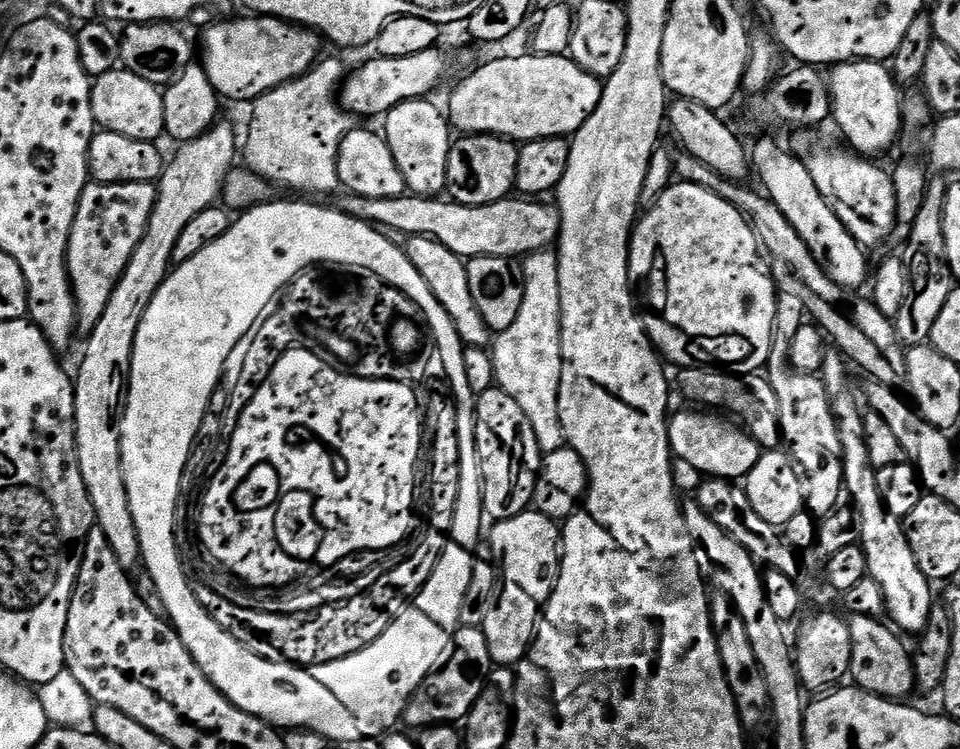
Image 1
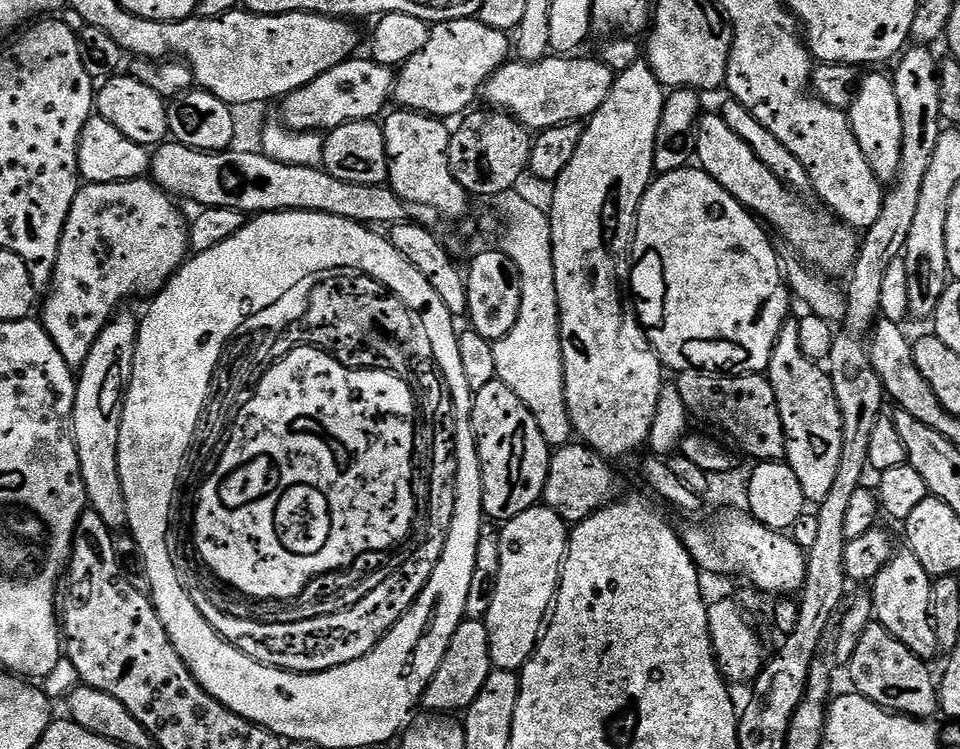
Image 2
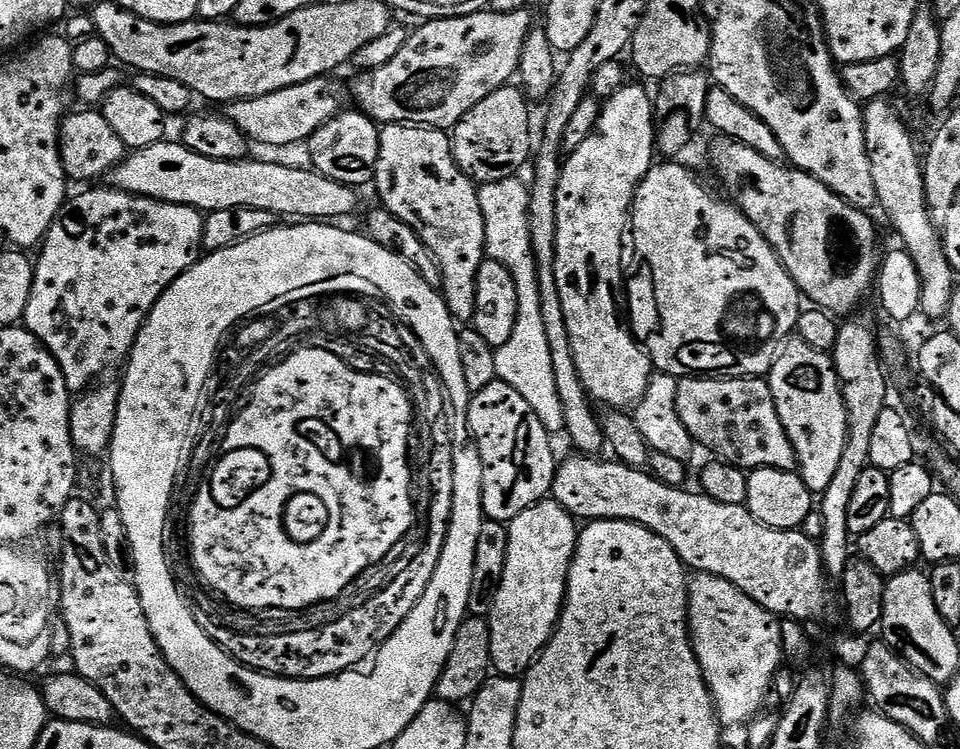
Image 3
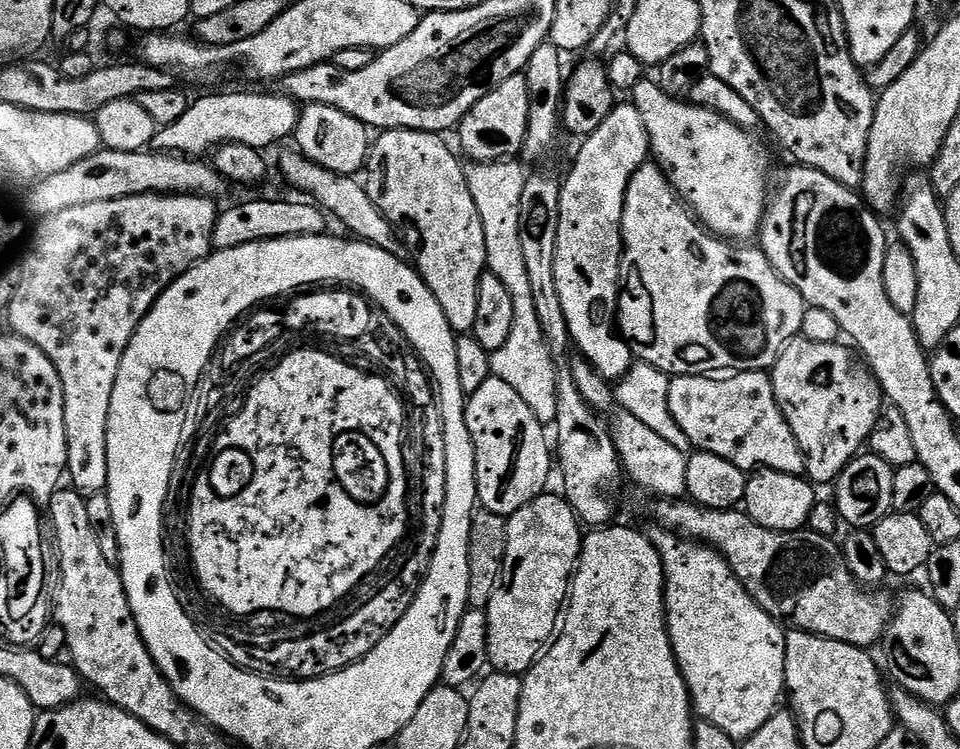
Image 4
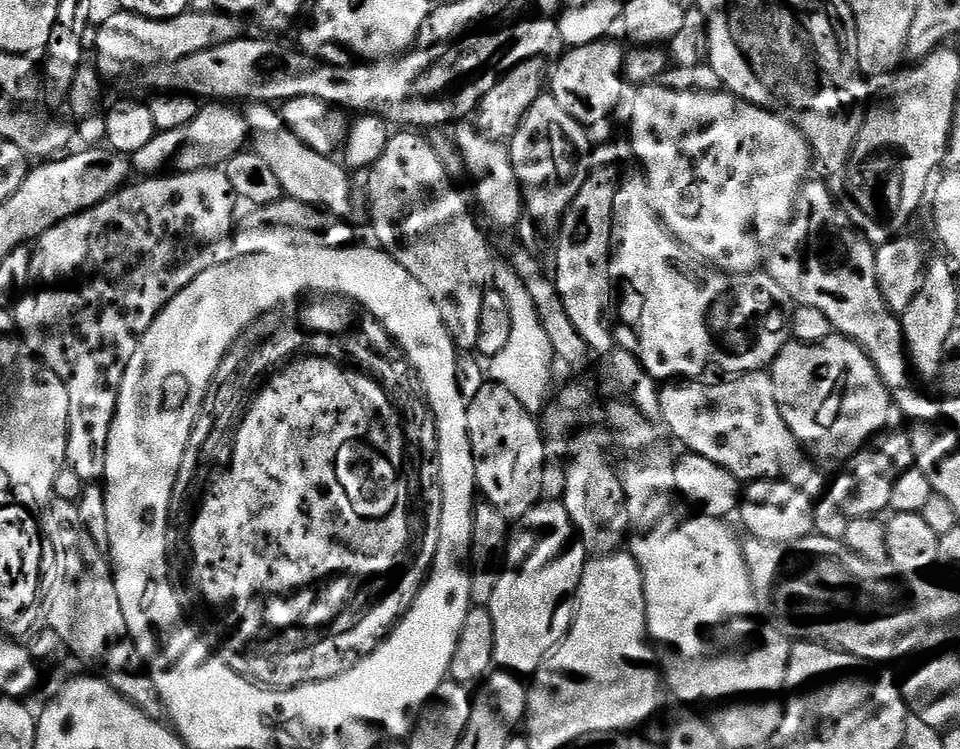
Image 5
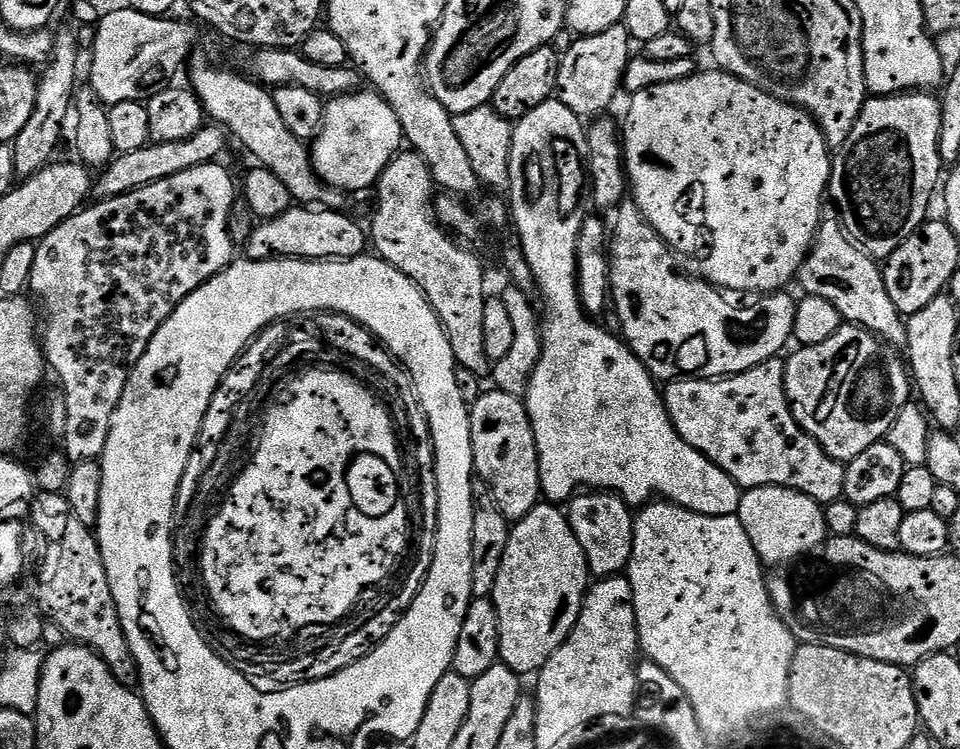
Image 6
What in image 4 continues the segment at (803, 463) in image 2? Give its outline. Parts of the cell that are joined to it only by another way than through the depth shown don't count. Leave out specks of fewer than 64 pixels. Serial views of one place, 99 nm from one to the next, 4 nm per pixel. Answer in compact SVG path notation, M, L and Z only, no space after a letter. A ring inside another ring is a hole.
M797 338L781 350L776 365L770 370L776 405L782 410L798 446L804 451L807 479L816 486L831 485L840 477L844 467L867 445L882 411L880 385L863 367L856 368L851 354L842 345L840 342L823 344Z

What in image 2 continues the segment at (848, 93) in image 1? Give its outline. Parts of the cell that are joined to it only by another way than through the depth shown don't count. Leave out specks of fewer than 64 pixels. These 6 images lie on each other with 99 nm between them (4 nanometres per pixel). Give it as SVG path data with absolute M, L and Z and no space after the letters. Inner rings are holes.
M865 75L856 89L856 97L847 113L848 121L852 123L854 130L854 138L858 138L858 146L862 146L866 162L870 162L870 170L874 170L881 184L891 185L902 162L902 114L898 114L898 98L894 98L891 79L887 75Z

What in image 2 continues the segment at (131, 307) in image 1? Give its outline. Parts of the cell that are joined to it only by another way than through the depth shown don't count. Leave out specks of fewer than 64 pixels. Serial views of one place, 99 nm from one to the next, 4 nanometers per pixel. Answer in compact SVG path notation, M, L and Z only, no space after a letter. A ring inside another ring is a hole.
M128 310L117 311L112 321L102 330L102 334L98 334L86 362L79 369L74 410L72 411L72 437L78 450L78 462L80 463L82 482L86 486L88 508L96 512L98 518L102 518L102 522L106 522L106 526L113 530L128 528L126 498L122 494L122 482L118 474L118 438L120 437L122 414L124 413L124 397L127 396L128 387L132 381L138 331L137 317L134 318L130 313L124 311Z

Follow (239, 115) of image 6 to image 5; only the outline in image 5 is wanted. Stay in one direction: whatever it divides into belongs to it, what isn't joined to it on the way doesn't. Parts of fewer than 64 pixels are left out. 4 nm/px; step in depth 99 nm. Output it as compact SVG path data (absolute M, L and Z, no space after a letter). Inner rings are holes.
M252 102L243 109L244 120L248 123L251 147L270 165L270 170L278 177L278 186L282 186L284 196L289 200L306 202L315 208L323 208L331 216L342 218L353 226L360 226L366 220L366 204L356 193L352 185L349 169L336 158L318 154L318 150L310 150L302 138L284 126L284 119L279 111L268 102Z

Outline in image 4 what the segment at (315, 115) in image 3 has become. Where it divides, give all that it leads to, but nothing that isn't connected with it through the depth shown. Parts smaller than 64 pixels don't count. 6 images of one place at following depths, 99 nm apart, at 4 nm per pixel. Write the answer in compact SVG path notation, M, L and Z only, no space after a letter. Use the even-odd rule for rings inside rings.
M216 92L213 96L196 96L192 105L178 118L178 122L163 125L152 139L152 148L157 152L170 152L193 158L207 157L222 144L241 144L261 150L268 150L271 144L284 140L296 131L296 123L300 121L300 108L297 101L283 94L271 96L268 92Z

